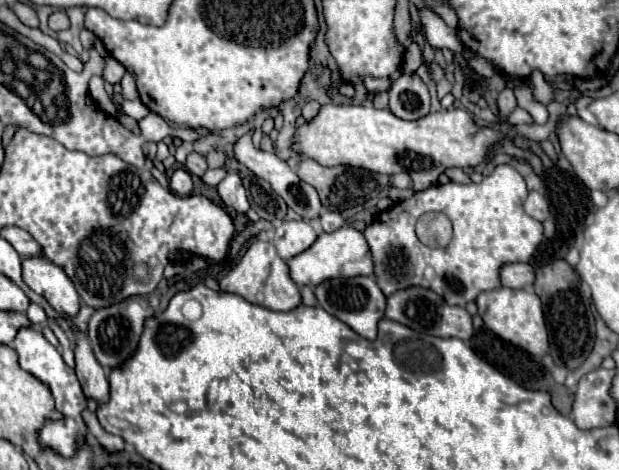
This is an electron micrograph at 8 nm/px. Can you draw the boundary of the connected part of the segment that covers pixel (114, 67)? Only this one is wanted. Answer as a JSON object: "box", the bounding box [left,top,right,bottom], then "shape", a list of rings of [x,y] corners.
{"box":[104,59,126,83],"shape":[[[110,59],[110,61],[106,61],[106,67],[104,67],[104,79],[108,81],[108,83],[120,83],[120,79],[124,77],[124,73],[126,73],[126,69],[118,63],[118,61],[114,61],[114,59]]]}

